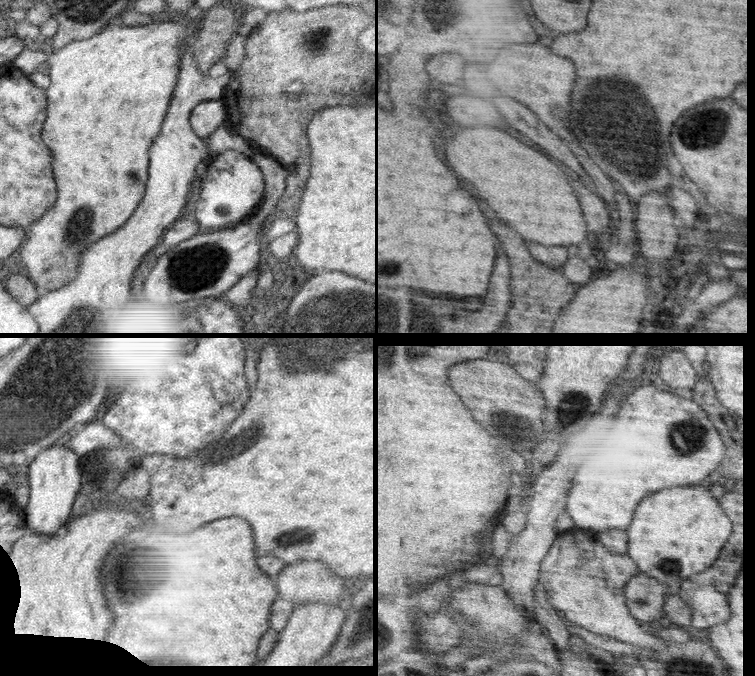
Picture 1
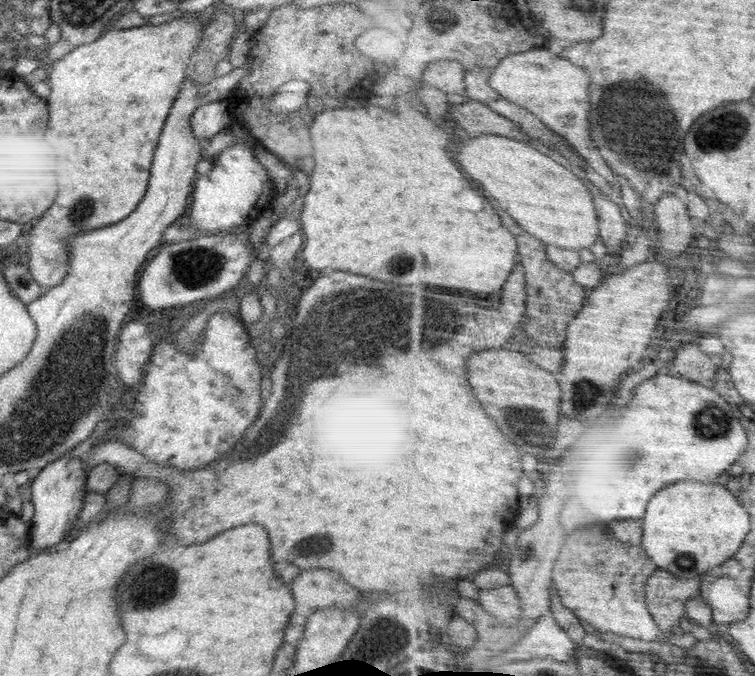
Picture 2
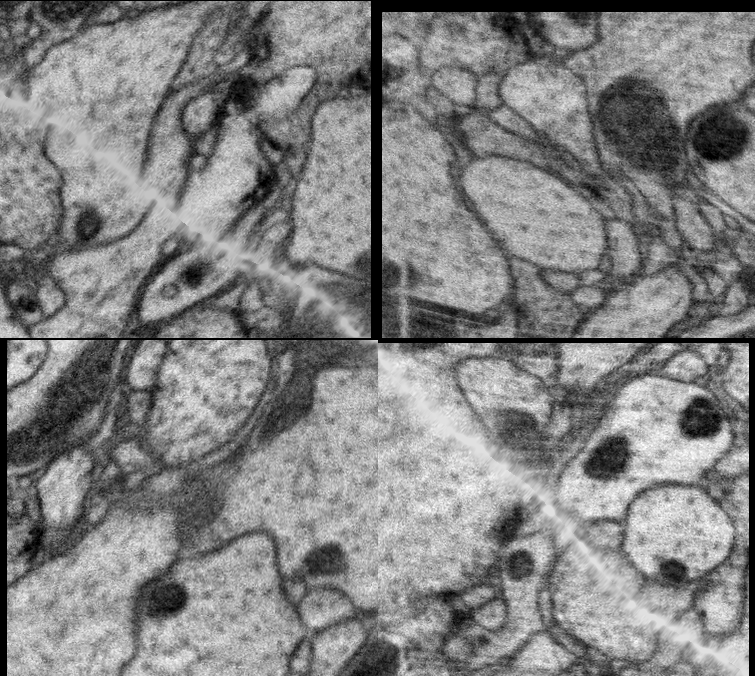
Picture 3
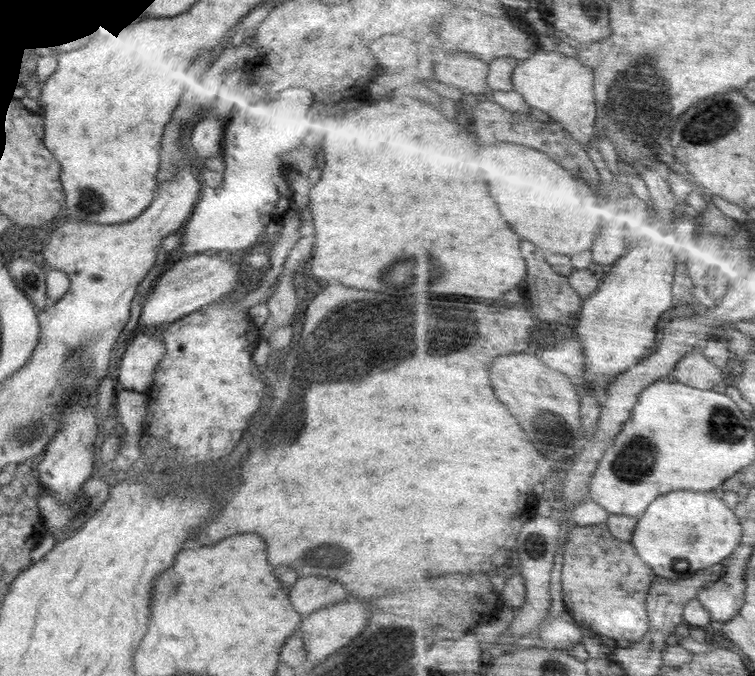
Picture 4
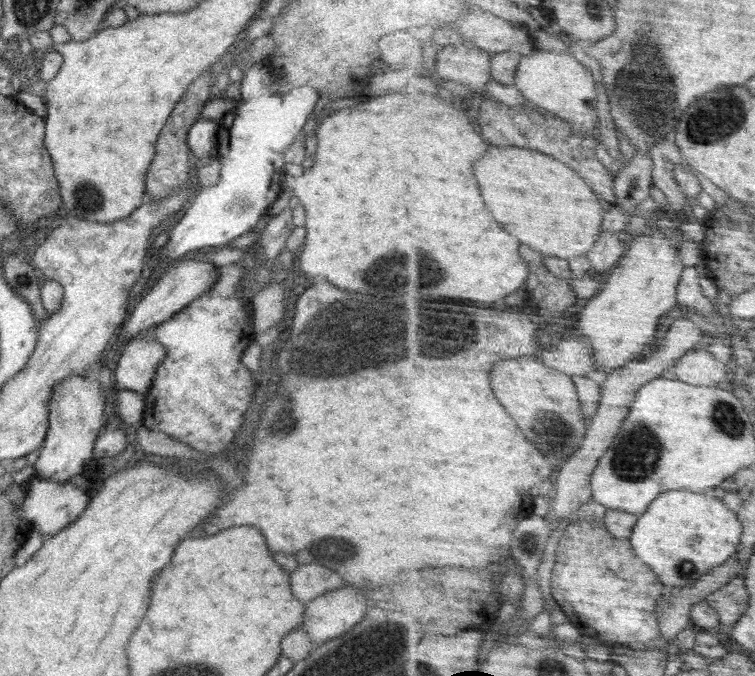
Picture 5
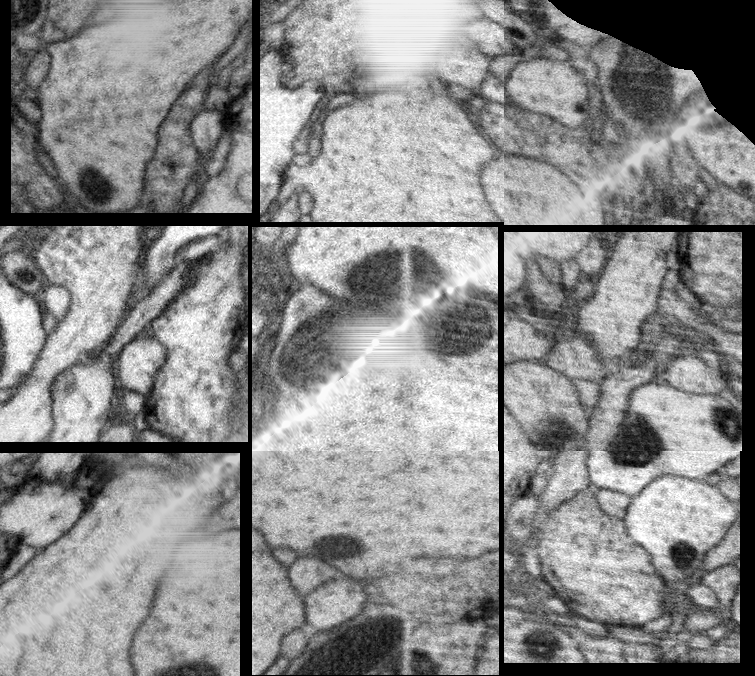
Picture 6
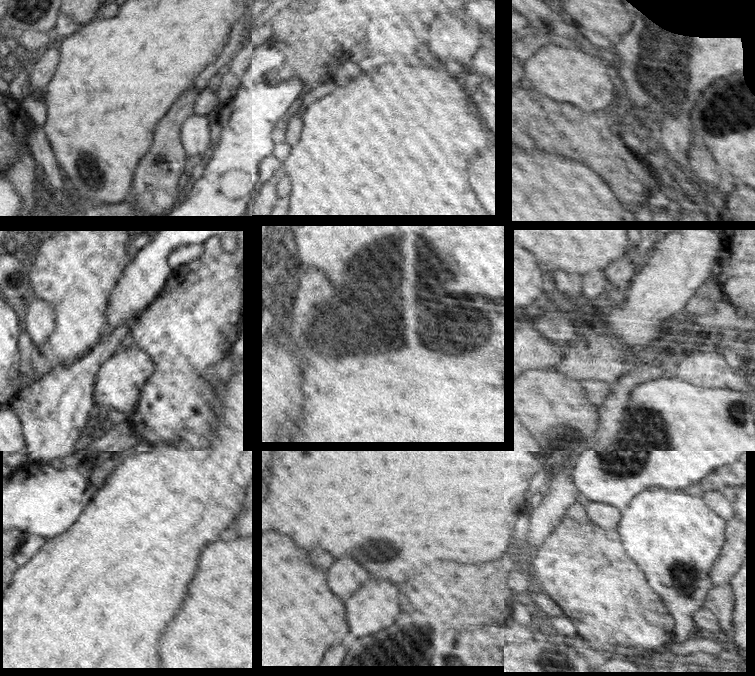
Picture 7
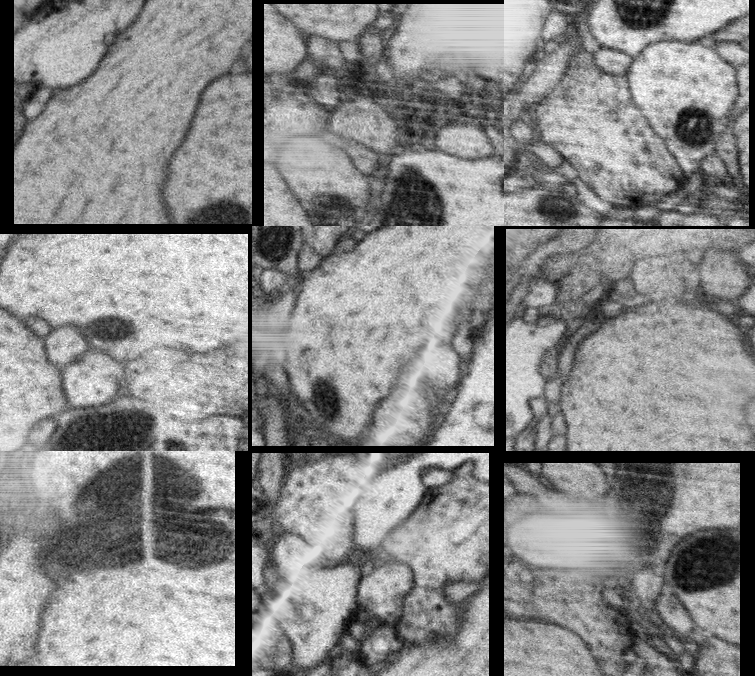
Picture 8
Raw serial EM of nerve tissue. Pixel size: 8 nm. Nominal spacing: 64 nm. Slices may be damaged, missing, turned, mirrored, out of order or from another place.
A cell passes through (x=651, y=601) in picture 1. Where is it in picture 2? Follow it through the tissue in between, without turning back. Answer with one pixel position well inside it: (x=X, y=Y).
(x=669, y=594)

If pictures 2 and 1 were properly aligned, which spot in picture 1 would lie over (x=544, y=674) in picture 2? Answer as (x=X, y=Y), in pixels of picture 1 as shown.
(x=531, y=674)

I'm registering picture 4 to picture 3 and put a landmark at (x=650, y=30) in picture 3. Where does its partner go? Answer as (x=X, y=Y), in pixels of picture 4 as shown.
(x=656, y=28)

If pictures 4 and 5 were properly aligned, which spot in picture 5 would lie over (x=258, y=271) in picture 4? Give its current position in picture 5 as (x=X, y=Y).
(x=247, y=266)

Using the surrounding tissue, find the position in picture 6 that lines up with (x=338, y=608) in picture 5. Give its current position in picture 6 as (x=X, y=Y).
(x=334, y=602)

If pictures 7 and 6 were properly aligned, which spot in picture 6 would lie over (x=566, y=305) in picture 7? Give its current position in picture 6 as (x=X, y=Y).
(x=552, y=297)

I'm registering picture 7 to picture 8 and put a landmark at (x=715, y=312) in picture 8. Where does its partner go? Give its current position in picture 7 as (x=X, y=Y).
(x=446, y=71)

